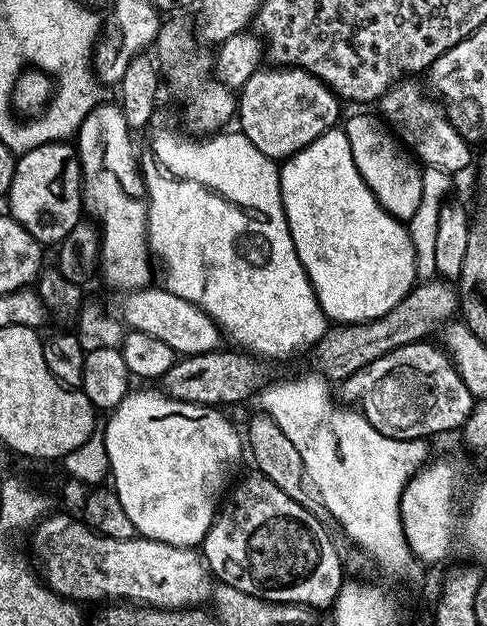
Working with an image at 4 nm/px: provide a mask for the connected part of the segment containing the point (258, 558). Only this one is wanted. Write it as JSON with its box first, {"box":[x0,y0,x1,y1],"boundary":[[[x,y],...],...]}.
{"box":[202,473,346,609],"boundary":[[[259,473],[251,474],[227,492],[218,508],[219,514],[206,533],[202,554],[209,571],[219,582],[234,589],[242,589],[242,593],[262,597],[266,601],[297,603],[313,609],[331,608],[341,587],[345,586],[346,579],[340,555],[328,536],[329,528],[319,523],[306,509],[302,509],[298,501],[286,497],[286,493],[282,493],[282,489],[274,485],[274,481]]]}

